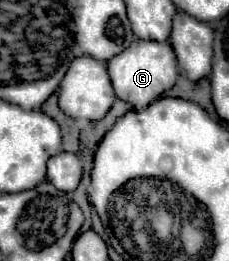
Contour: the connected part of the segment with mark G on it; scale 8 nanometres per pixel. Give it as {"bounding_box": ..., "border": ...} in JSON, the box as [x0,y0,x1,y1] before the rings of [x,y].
{"bounding_box":[107,40,179,108],"border":[[[135,40],[135,44],[125,48],[119,56],[115,56],[115,60],[107,62],[107,70],[117,98],[133,104],[133,108],[147,108],[163,92],[171,90],[179,78],[177,58],[169,42],[161,44],[151,40]]]}

